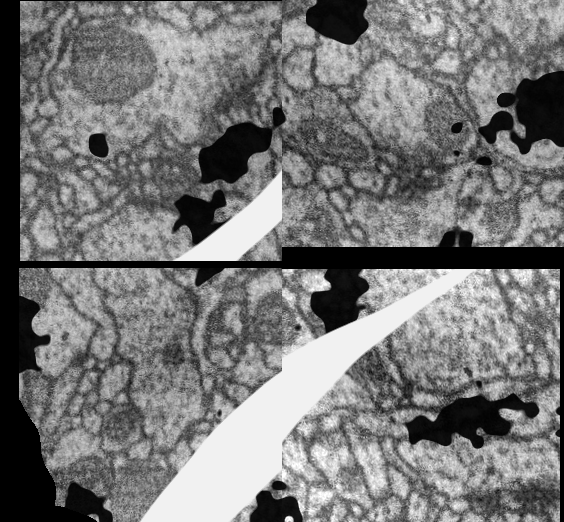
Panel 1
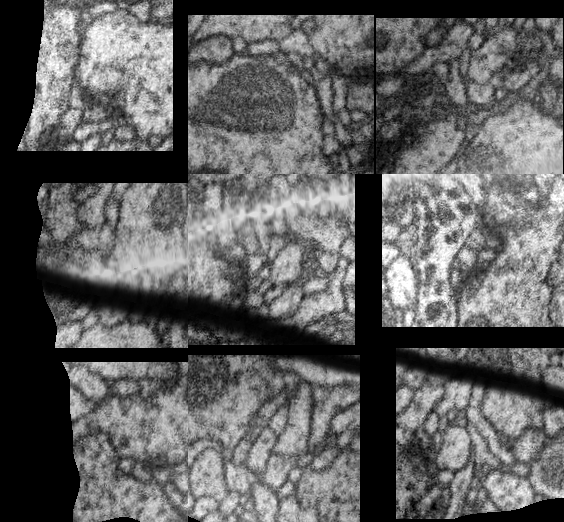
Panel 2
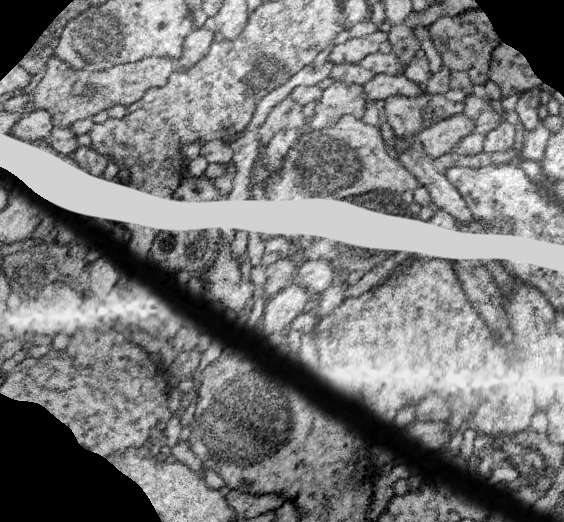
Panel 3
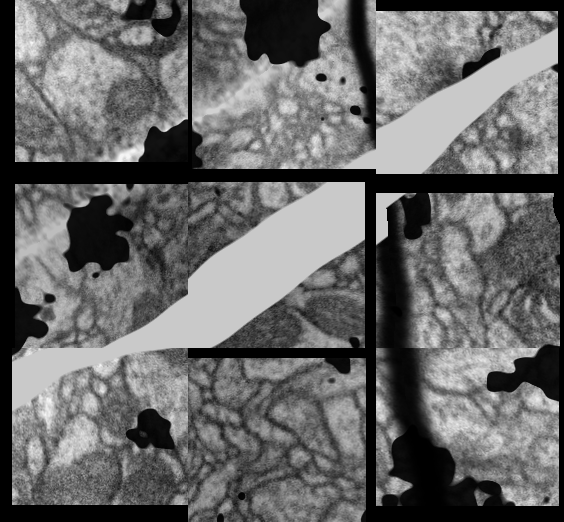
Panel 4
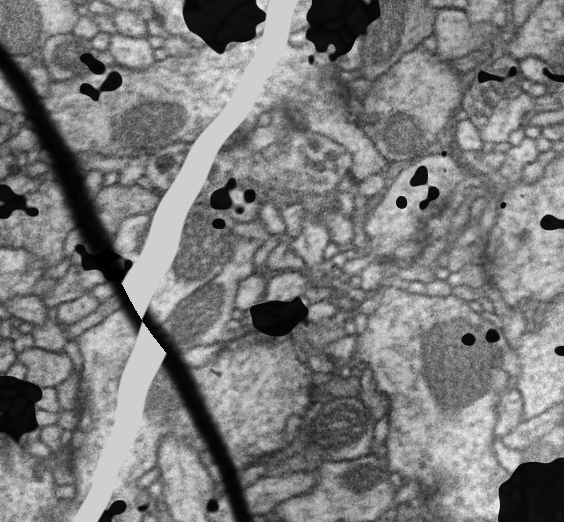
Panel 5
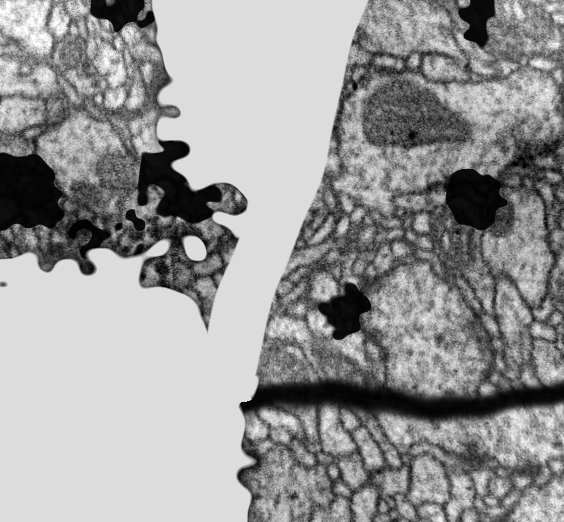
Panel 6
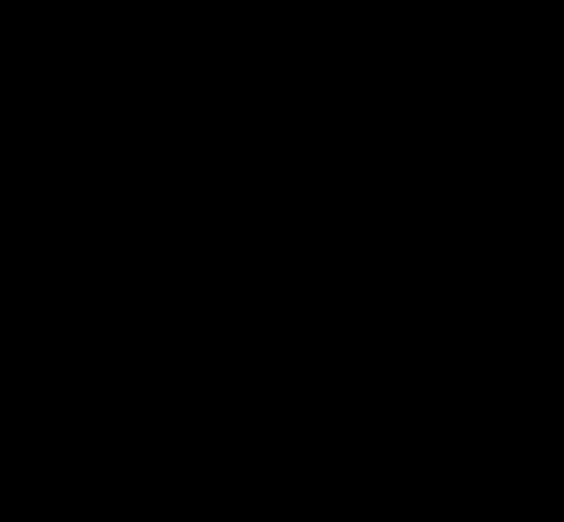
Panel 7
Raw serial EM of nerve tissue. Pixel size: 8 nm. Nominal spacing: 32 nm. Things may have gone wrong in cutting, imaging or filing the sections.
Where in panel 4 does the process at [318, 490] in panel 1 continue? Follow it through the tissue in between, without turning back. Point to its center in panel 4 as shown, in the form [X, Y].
[268, 461]

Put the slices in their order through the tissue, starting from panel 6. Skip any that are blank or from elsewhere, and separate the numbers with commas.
6, 2, 5, 4, 3, 1

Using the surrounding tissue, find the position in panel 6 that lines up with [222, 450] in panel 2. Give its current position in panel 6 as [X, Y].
[412, 453]

